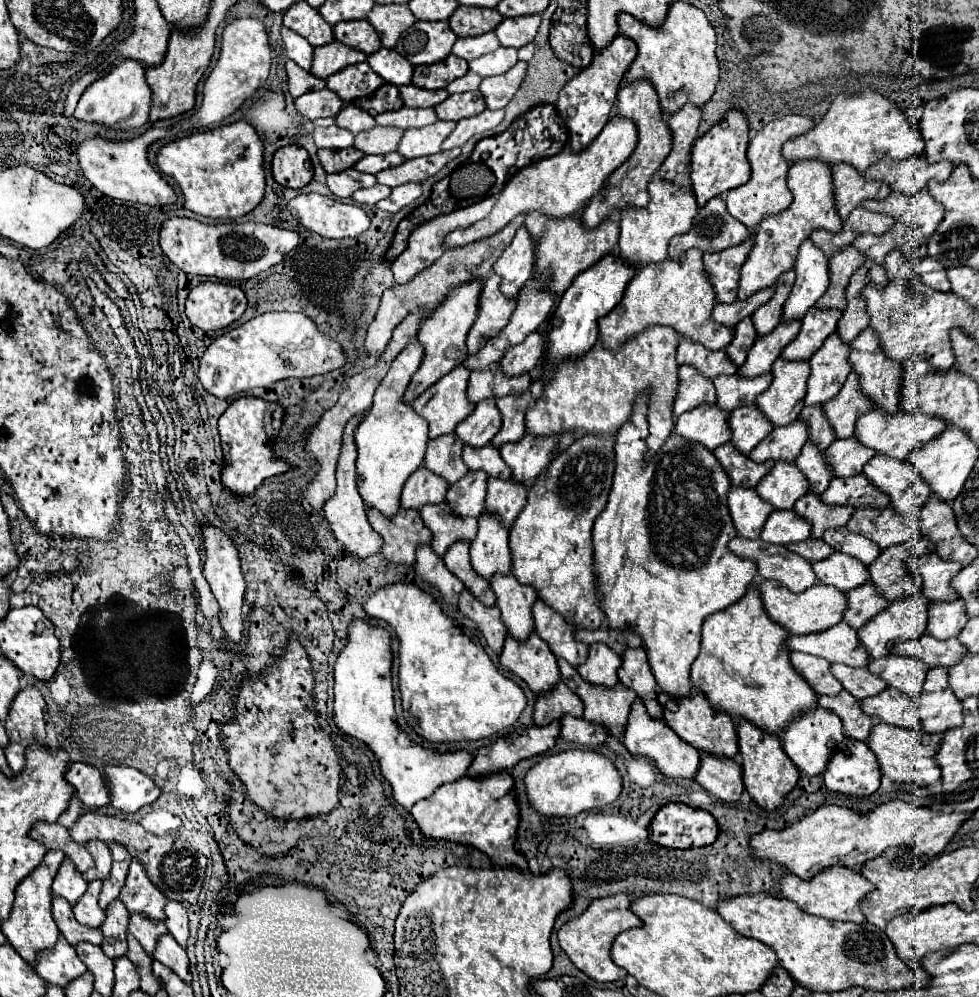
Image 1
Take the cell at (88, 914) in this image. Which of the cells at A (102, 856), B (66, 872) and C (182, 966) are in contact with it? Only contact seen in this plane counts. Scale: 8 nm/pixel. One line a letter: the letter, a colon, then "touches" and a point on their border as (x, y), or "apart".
A: touches (95, 879)
B: touches (81, 895)
C: apart

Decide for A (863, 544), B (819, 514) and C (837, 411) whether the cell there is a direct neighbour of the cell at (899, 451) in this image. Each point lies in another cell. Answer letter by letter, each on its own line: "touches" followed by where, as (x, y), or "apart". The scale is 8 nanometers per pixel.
A: apart
B: apart
C: touches (858, 418)

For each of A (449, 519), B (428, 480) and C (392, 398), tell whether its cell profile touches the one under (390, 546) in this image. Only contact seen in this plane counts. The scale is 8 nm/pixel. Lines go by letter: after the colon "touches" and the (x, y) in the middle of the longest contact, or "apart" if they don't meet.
A: touches (425, 525)
B: touches (409, 508)
C: touches (380, 511)

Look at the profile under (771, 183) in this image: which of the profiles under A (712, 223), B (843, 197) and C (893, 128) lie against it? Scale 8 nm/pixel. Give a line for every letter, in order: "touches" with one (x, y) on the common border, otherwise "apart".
A: touches (734, 217)
B: apart
C: touches (786, 140)

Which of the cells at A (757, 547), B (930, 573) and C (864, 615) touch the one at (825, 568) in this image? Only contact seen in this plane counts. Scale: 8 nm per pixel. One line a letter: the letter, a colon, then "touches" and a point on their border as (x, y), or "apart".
A: touches (814, 572)
B: apart
C: touches (858, 586)

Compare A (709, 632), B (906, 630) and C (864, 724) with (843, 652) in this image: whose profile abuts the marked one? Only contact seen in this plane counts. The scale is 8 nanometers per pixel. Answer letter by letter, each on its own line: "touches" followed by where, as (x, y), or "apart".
A: touches (786, 643)
B: touches (863, 644)
C: apart

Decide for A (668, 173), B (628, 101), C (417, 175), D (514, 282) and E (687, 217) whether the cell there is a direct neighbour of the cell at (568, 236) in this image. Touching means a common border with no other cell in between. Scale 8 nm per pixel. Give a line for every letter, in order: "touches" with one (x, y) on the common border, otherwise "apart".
A: apart
B: touches (589, 227)
C: apart
D: touches (535, 246)
E: touches (618, 237)

